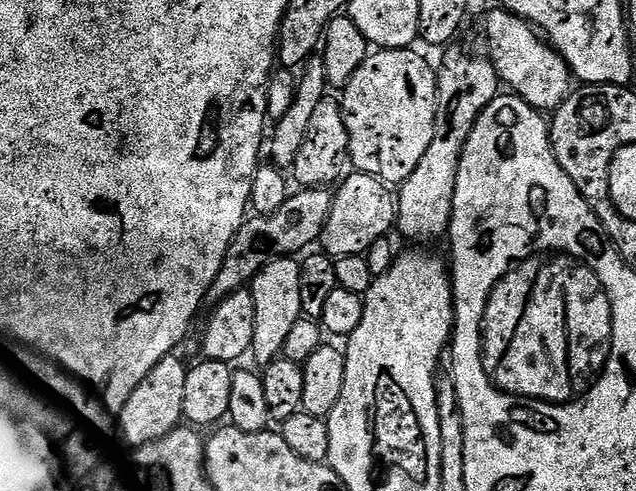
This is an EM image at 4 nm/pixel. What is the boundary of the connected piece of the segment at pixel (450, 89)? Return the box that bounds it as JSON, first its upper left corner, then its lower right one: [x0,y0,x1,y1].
[397,46,501,245]

